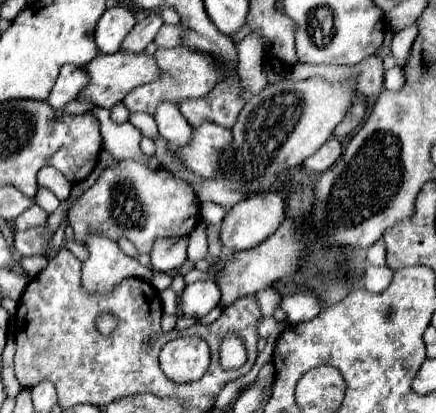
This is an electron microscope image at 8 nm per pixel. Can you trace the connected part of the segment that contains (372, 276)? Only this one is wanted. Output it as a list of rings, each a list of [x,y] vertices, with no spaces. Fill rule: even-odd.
[[[368,266],[362,280],[360,280],[360,286],[372,294],[378,294],[382,292],[384,288],[388,288],[392,280],[392,270],[390,268],[380,268],[380,266]]]

